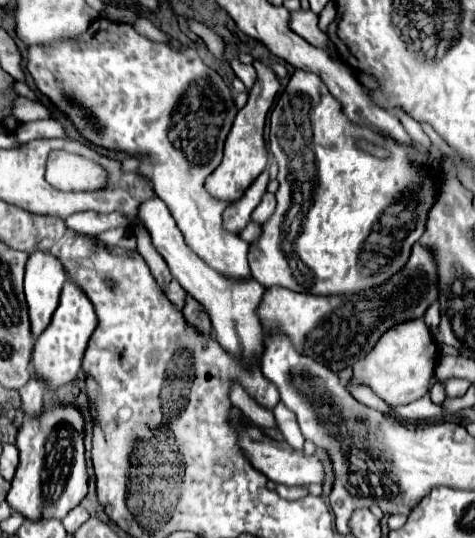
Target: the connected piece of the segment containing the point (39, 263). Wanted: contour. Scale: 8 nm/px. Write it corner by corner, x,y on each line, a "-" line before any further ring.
41,251
29,257
25,271
25,297
33,339
37,339
51,323
65,281
65,271
59,267
59,261
55,257
43,255

